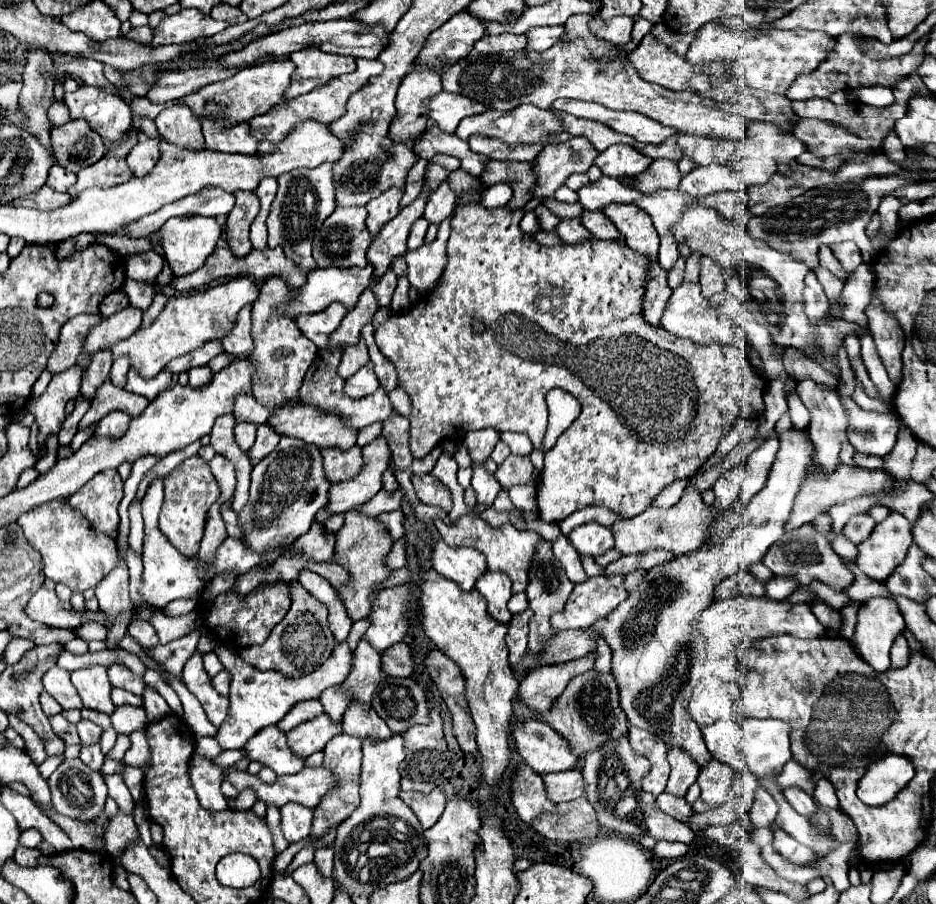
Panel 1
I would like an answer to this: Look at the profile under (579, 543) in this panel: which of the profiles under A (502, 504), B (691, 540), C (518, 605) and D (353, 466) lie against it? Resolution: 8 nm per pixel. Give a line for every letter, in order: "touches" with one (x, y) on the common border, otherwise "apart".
A: apart
B: touches (613, 537)
C: apart
D: apart

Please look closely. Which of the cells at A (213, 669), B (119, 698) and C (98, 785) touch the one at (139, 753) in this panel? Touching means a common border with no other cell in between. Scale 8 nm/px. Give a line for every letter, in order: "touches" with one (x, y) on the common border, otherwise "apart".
A: apart
B: apart
C: apart

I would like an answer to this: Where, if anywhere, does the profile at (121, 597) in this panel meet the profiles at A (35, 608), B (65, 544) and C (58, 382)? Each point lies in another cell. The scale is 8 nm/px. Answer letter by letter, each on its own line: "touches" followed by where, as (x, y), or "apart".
A: touches (104, 617)
B: touches (107, 573)
C: apart

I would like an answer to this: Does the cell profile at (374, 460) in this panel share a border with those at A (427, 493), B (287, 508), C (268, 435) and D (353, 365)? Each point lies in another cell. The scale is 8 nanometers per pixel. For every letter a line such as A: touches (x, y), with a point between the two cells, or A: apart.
A: apart
B: touches (327, 494)
C: apart
D: apart

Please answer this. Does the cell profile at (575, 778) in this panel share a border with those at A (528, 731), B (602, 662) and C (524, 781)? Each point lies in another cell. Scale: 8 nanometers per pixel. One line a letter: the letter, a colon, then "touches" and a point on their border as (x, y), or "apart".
A: touches (561, 770)
B: apart
C: touches (546, 791)

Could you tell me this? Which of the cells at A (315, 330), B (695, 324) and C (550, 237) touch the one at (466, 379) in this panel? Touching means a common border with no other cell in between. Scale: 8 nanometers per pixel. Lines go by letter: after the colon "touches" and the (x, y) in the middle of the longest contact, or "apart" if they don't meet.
A: apart
B: touches (692, 340)
C: touches (544, 245)

